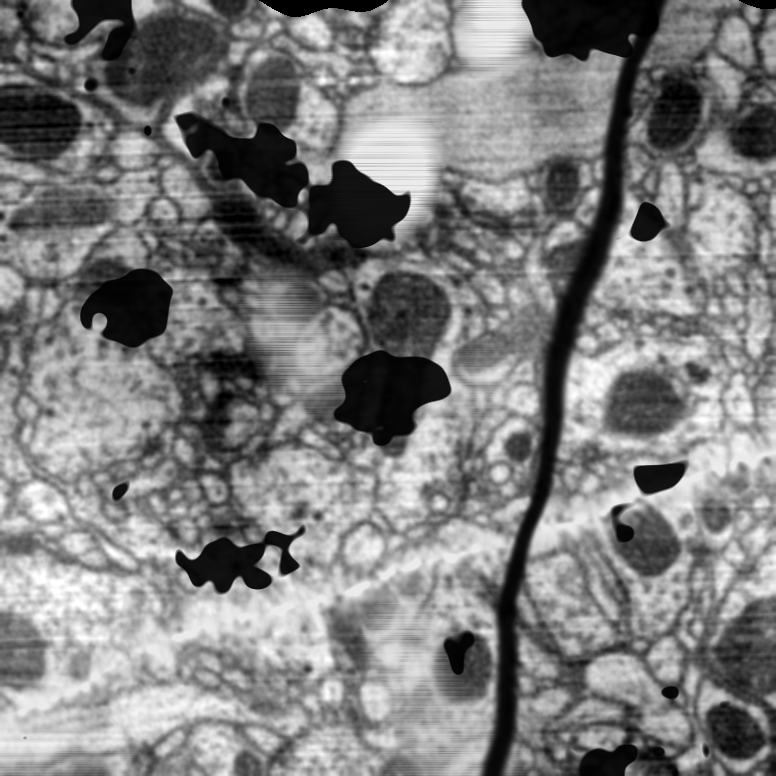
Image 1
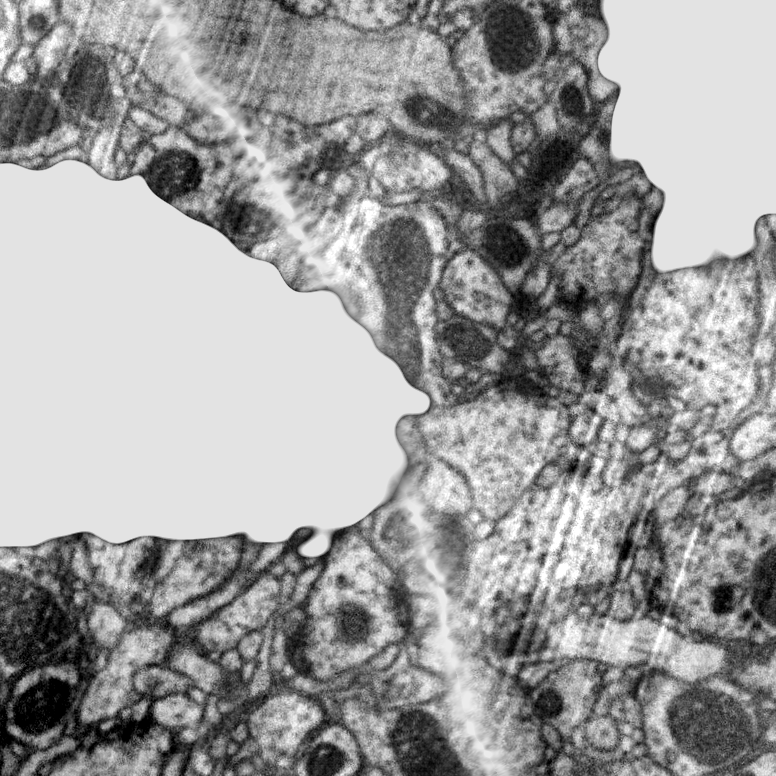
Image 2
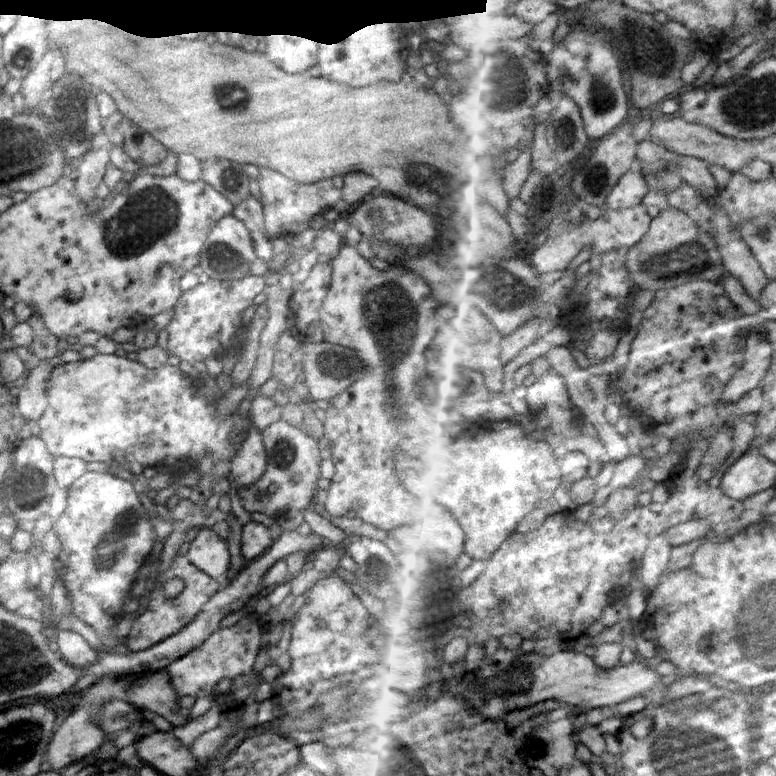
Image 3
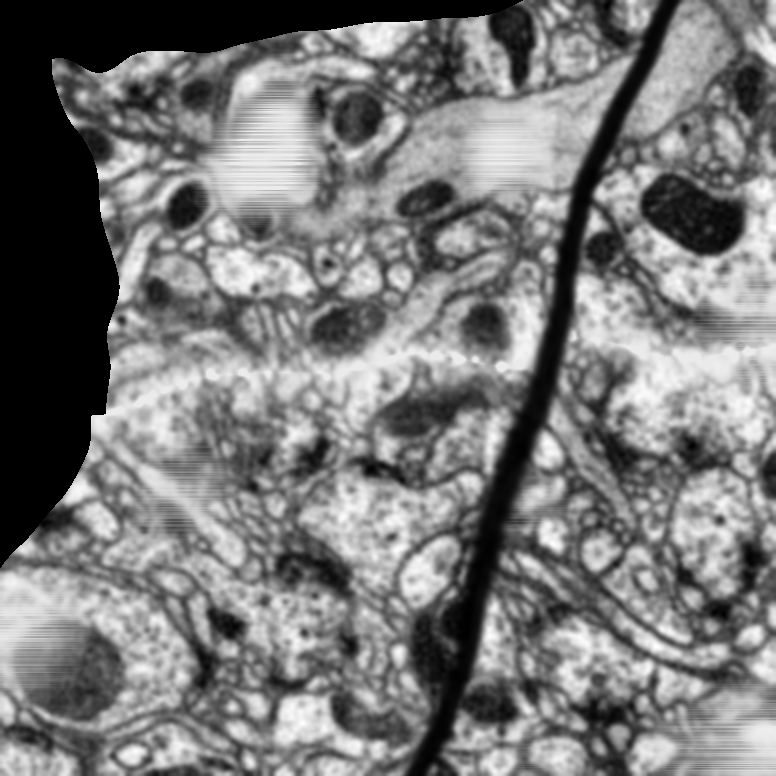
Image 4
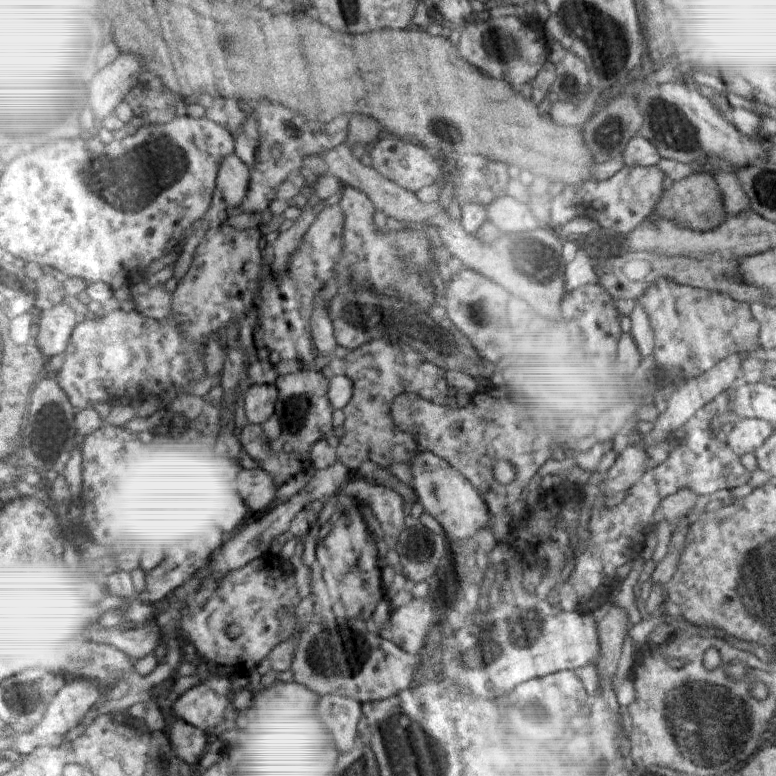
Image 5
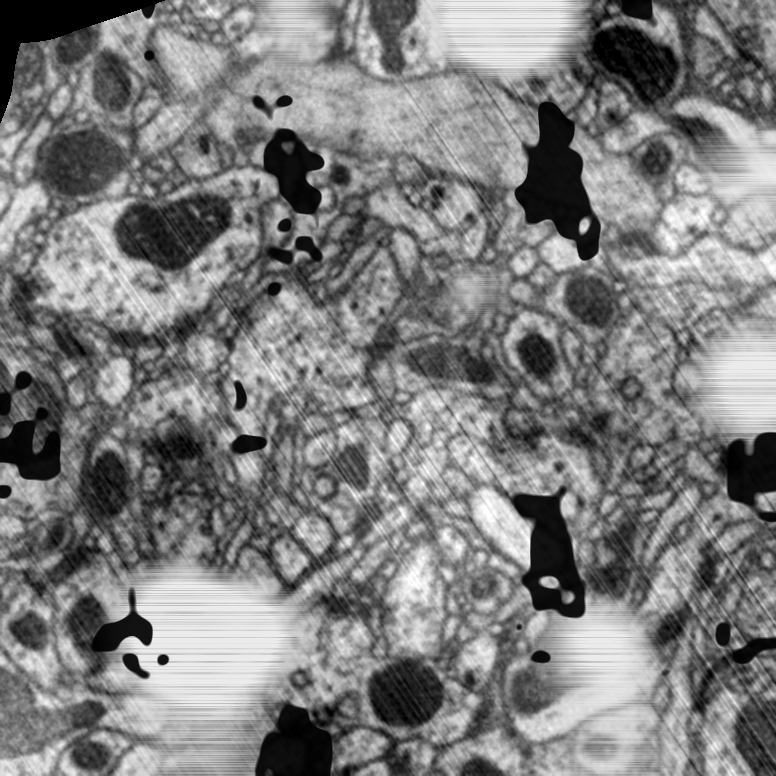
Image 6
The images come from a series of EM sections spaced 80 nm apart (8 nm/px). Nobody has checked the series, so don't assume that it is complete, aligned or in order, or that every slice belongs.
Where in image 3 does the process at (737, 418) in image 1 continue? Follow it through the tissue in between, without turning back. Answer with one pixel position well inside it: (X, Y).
(33, 400)

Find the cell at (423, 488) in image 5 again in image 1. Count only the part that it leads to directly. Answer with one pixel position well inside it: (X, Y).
(366, 543)

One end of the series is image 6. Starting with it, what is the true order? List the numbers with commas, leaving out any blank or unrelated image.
6, 5, 4, 3, 2, 1

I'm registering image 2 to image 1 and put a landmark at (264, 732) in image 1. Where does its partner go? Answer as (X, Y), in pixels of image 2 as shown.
(539, 668)

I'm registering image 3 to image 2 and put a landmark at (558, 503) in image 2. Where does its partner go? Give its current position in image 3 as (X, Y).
(548, 546)

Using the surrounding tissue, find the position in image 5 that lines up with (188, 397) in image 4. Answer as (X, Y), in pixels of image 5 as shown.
(659, 324)

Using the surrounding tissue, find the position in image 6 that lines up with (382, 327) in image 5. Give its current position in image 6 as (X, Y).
(439, 369)

